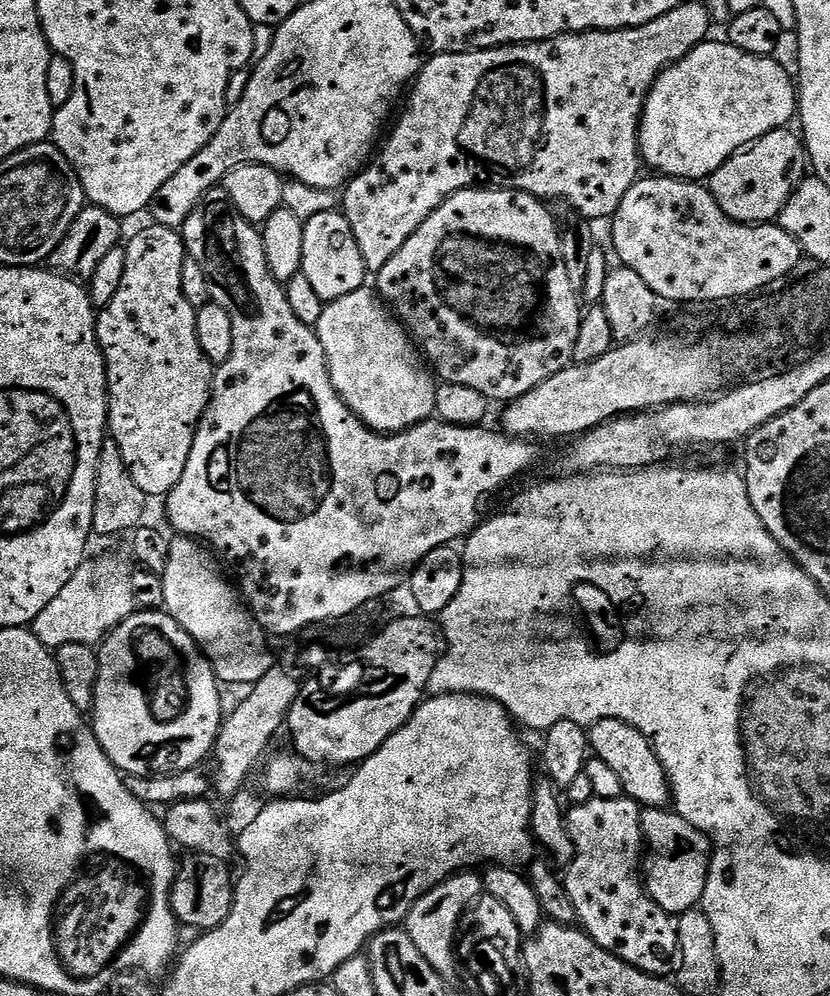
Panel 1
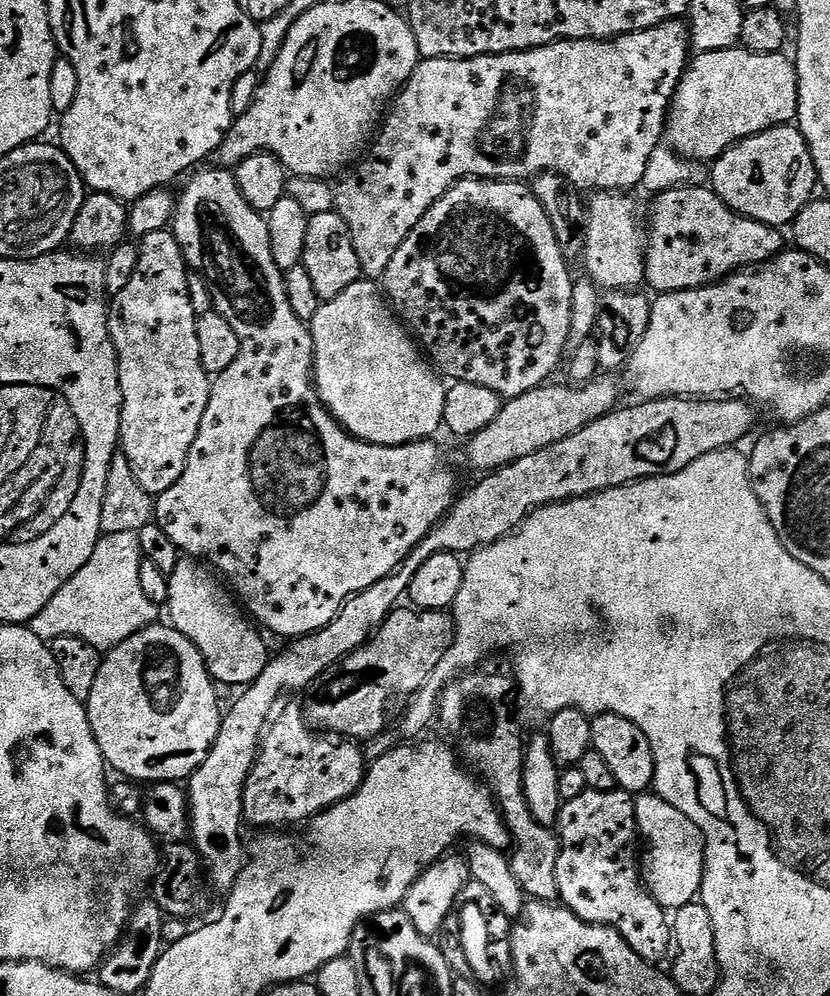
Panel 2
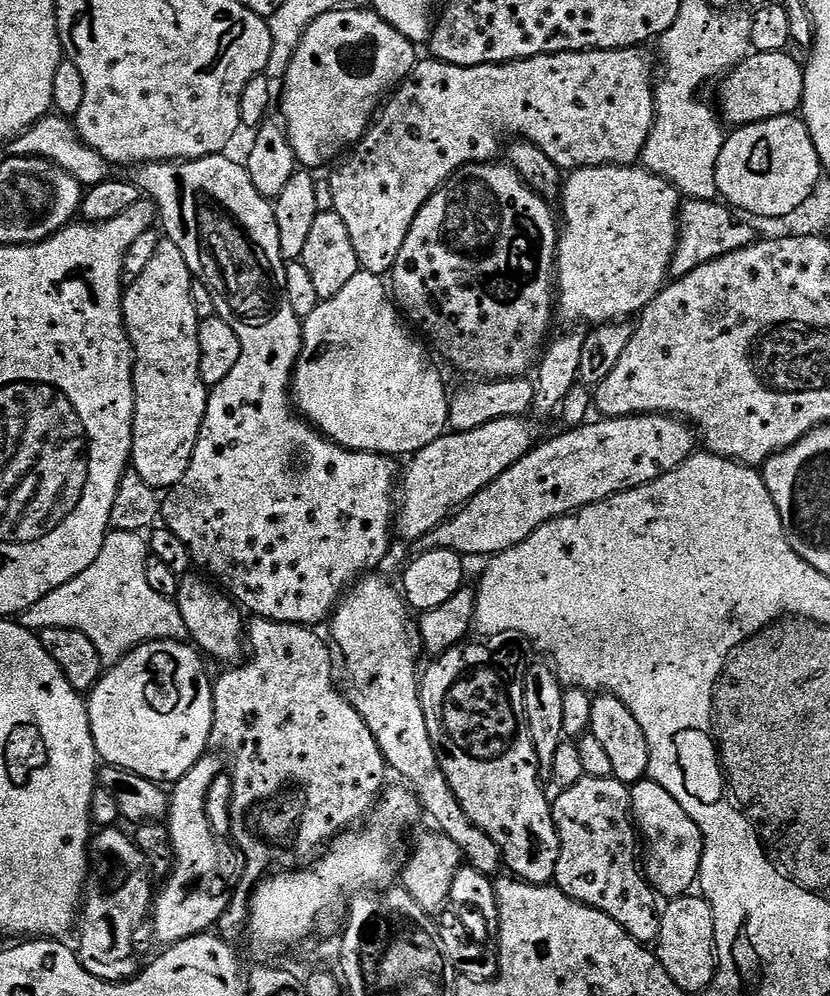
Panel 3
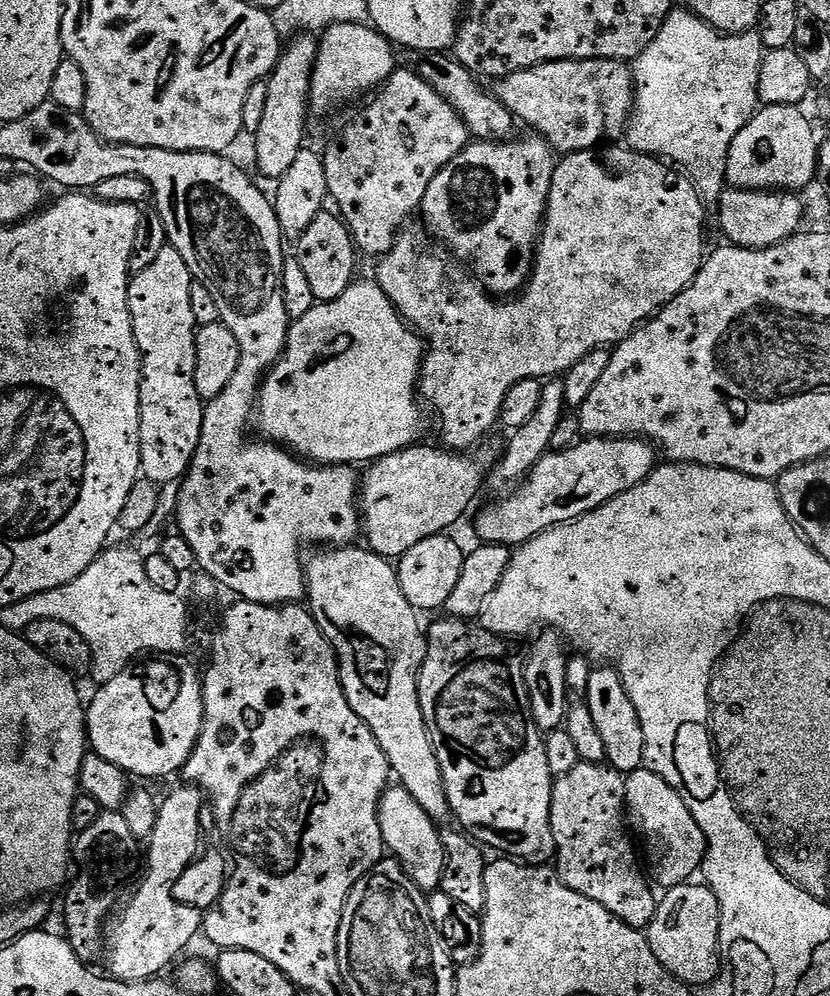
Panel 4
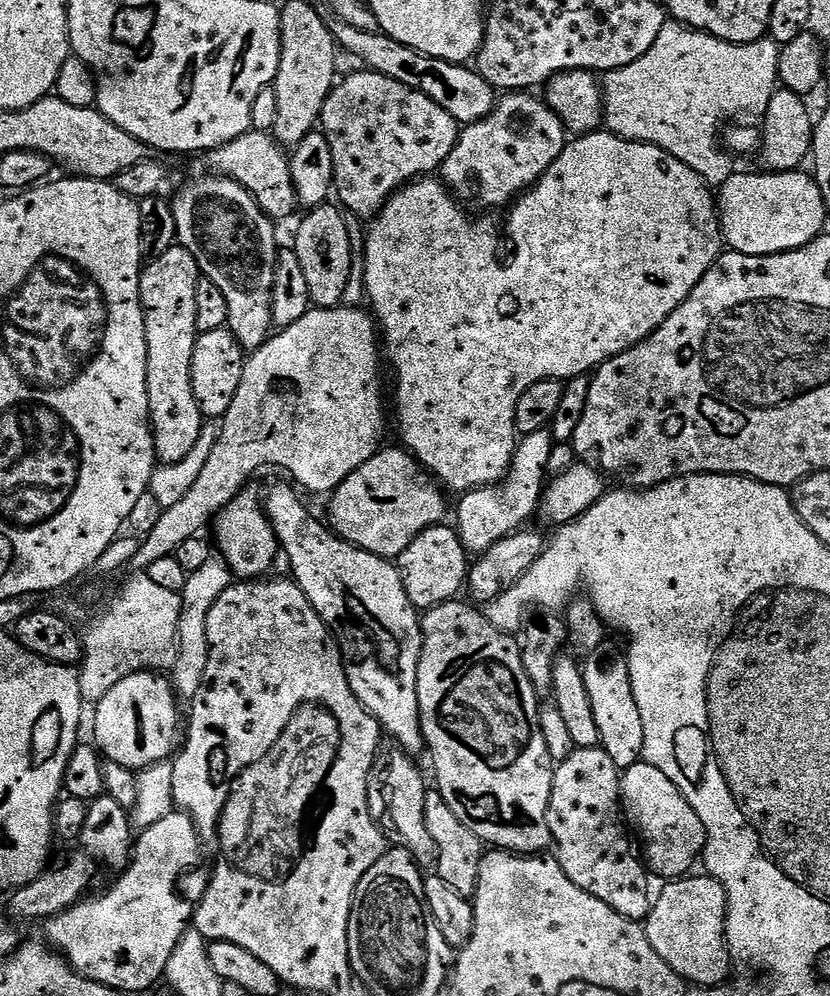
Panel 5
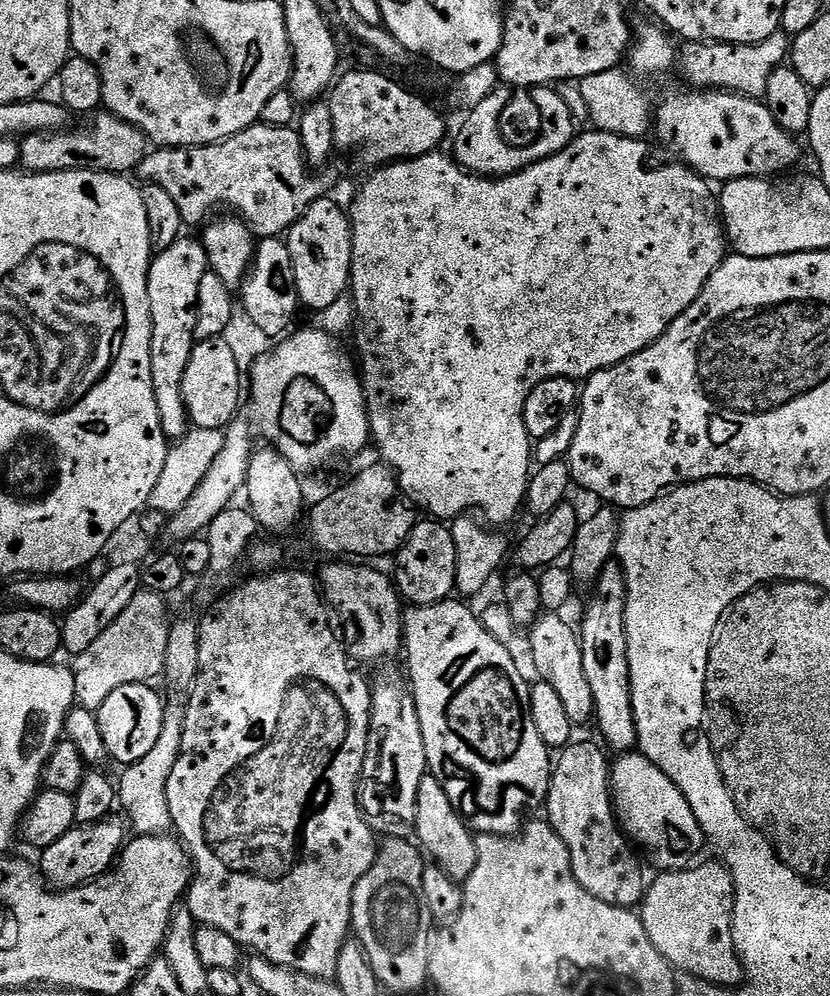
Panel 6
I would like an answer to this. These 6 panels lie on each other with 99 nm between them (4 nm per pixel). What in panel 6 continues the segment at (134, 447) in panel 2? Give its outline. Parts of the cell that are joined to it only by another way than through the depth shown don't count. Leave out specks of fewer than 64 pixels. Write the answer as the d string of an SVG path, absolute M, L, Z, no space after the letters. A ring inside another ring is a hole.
M181 238L166 250L155 253L148 271L152 337L150 338L150 370L154 374L154 398L158 402L158 418L169 441L181 440L190 431L188 411L182 398L182 378L190 362L192 348L198 343L198 286L209 272L208 255L199 239Z

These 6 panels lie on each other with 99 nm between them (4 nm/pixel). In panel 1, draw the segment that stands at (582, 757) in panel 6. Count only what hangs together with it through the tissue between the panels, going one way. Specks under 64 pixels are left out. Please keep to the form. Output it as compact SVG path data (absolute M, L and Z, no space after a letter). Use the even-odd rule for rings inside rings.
M625 795L609 800L593 798L585 804L569 807L566 819L576 857L568 865L562 879L570 902L574 902L579 927L587 932L596 945L622 958L624 964L634 966L651 976L668 978L675 973L680 962L678 934L673 917L652 901L642 879L642 849L645 843L644 832L640 829L641 811L641 805Z

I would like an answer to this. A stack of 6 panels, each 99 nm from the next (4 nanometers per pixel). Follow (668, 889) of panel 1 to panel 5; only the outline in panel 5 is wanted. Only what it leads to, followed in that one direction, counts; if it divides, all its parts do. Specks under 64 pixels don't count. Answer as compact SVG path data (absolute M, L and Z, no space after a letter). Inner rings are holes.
M641 762L623 769L620 799L627 819L630 824L632 819L633 826L644 839L642 856L647 871L653 877L665 876L663 879L668 882L689 875L695 869L692 867L701 859L708 835L702 826L702 818L694 814L694 806L686 802L682 790L678 790L678 786L674 786L674 782L670 782L670 778L658 770L658 766Z

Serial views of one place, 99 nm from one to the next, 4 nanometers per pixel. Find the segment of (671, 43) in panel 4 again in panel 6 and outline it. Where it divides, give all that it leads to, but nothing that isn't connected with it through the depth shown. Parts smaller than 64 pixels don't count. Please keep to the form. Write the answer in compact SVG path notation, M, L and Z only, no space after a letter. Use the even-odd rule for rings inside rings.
M777 34L770 40L763 40L757 44L718 44L715 42L688 42L678 52L678 68L684 71L684 76L689 80L689 85L700 90L723 90L738 92L741 96L763 98L766 86L770 86L770 74L781 67L790 56L790 40L783 34ZM612 69L594 74L576 85L571 81L561 81L555 92L569 106L572 119L583 124L591 118L597 131L618 134L632 139L643 139L651 131L654 120L654 106L640 87L632 84L623 69Z

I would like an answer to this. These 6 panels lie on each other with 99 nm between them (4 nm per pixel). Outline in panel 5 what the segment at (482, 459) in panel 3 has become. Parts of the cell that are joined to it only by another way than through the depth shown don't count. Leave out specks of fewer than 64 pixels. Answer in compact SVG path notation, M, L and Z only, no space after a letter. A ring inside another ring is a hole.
M385 447L371 456L365 464L358 466L354 474L350 474L331 493L328 504L327 523L333 532L347 544L358 546L375 556L398 558L418 534L441 523L444 517L444 496L441 487L416 462L416 457L403 447Z

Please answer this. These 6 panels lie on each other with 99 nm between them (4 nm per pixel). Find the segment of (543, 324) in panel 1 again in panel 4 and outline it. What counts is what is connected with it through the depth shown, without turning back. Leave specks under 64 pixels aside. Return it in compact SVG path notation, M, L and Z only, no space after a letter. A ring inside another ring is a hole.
M527 135L503 142L480 140L469 143L436 175L434 182L430 182L426 198L418 209L419 215L424 215L425 226L449 248L447 251L457 261L470 266L476 279L497 298L519 293L532 274L536 245L540 242L544 212L548 208L552 175L558 163L557 153L543 136Z

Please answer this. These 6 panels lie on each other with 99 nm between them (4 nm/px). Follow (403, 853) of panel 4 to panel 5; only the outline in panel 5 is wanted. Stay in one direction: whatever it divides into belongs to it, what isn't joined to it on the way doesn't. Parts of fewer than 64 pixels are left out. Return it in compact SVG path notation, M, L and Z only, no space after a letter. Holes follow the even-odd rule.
M385 747L377 755L368 776L368 809L389 845L406 849L417 862L431 861L436 847L430 830L426 830L426 785L412 761L415 759L399 747L391 747Z

